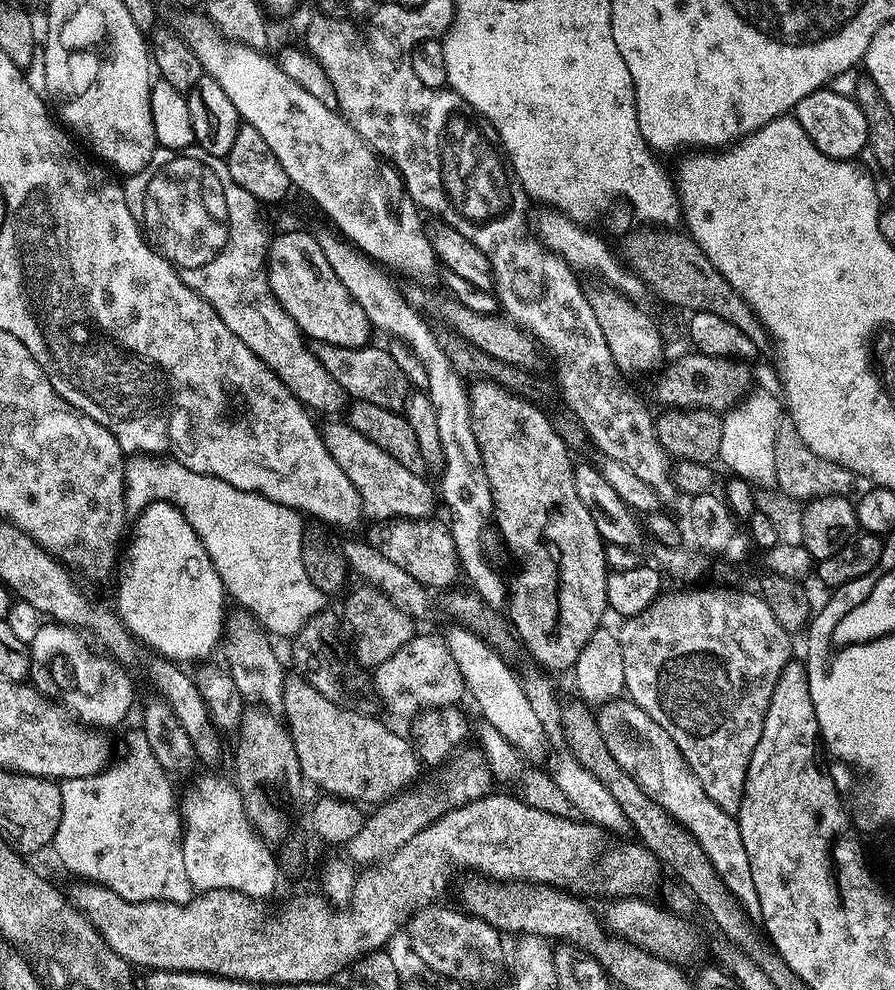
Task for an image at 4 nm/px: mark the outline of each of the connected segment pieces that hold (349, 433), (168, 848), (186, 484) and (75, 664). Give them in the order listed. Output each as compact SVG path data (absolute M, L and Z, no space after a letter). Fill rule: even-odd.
M340 422L326 432L325 443L329 445L331 456L342 466L342 470L348 475L364 504L364 515L367 519L384 520L393 519L427 519L431 517L436 504L438 506L438 494L435 485L425 479L426 476L414 472L403 466L396 458L375 446L365 435L358 433L346 422Z
M142 734L124 748L124 756L89 776L65 779L60 784L62 818L52 843L52 850L72 870L95 878L127 901L170 901L188 904L195 895L183 857L183 819L178 792L172 789L173 777L165 772Z
M134 456L127 461L124 497L129 515L132 516L140 515L142 510L154 501L169 500L171 504L175 504L192 524L193 530L200 535L200 540L211 554L227 595L231 599L233 596L242 607L249 608L260 619L259 627L267 630L273 637L295 636L314 613L325 607L325 593L320 592L318 586L314 586L314 582L310 582L306 574L306 566L302 566L302 546L306 525L303 524L305 521L301 513L296 509L288 508L285 504L275 504L259 492L238 490L230 486L230 482L220 480L217 476L207 476L201 472L183 468L176 461L149 456ZM248 567L256 571L257 577L248 577L248 572L244 569Z
M55 622L44 623L46 624L35 632L32 642L30 640L28 644L28 678L32 686L47 698L59 700L67 711L87 727L103 728L102 726L114 726L120 723L127 716L134 700L131 673L107 655L99 655L88 646L84 647L83 635L77 629Z

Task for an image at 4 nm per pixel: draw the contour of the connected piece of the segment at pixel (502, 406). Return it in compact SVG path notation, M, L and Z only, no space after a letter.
M477 380L471 385L470 399L474 436L482 454L486 478L490 478L494 524L500 527L505 542L524 563L516 576L516 585L511 585L506 605L506 613L512 619L511 627L523 651L529 652L533 656L529 657L541 669L552 674L564 672L567 668L569 671L578 654L582 654L582 646L586 646L601 627L604 612L609 611L606 582L610 569L604 561L605 541L601 540L594 526L590 510L582 498L578 498L578 490L574 490L574 459L568 453L567 442L548 421L549 413L485 380Z

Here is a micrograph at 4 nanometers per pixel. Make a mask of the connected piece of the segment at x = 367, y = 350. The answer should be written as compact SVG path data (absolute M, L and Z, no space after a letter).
M317 343L314 351L318 362L326 368L330 378L334 378L338 386L342 386L345 397L374 402L374 406L386 406L392 412L400 412L410 391L409 382L402 374L402 370L398 370L398 362L394 362L387 347L372 347L351 348Z

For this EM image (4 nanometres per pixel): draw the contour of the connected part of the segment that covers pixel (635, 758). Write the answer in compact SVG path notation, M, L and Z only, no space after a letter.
M627 698L608 701L599 711L596 719L602 738L609 747L610 754L640 784L645 792L662 810L666 810L702 846L706 858L714 866L720 881L732 897L740 903L744 913L750 918L759 917L758 890L754 890L754 878L750 874L750 858L746 858L746 846L742 846L742 834L735 815L722 810L702 790L702 782L686 762L682 750L674 746L674 738Z

